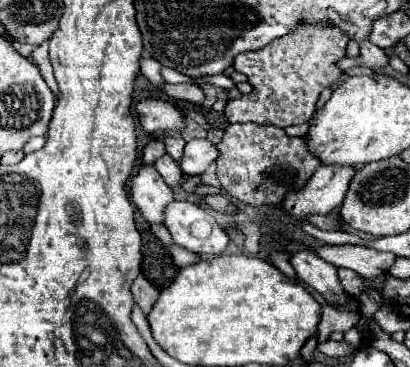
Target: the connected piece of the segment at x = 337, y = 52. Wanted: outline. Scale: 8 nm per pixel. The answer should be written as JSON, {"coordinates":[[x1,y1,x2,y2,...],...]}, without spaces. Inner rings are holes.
{"coordinates":[[302,22,294,28,294,34,276,38,270,42,270,46,264,46,258,52,238,54,232,66,236,72,242,72,248,78,254,90,238,100,228,100,224,110,226,118,232,124,252,122,278,128,308,122,316,112,320,92,344,74,336,62,346,56,348,42,348,34,330,22,326,26,312,26,308,22]]}

